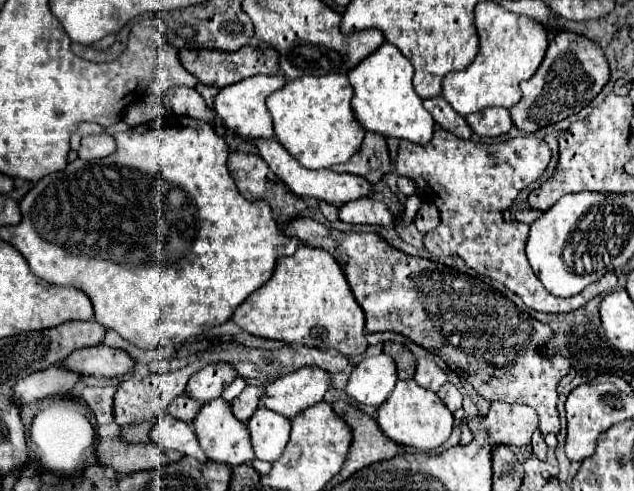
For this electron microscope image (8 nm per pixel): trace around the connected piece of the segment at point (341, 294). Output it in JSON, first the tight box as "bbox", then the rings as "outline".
{"bbox":[232,246,368,356],"outline":[[[298,246],[294,256],[290,258],[282,256],[276,262],[272,278],[264,286],[260,286],[256,292],[252,292],[236,308],[232,320],[248,334],[254,334],[260,338],[280,340],[286,344],[304,344],[312,348],[334,348],[344,356],[358,356],[358,354],[364,354],[364,350],[368,348],[364,338],[364,312],[356,304],[350,292],[340,264],[326,250],[318,250],[310,246]]]}

